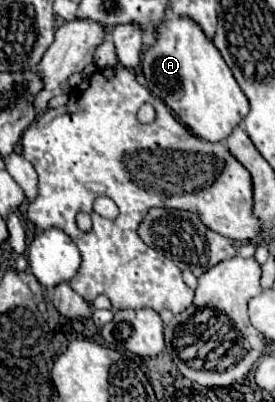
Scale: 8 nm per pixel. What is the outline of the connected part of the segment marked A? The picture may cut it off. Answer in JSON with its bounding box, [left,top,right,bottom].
[141,17,249,143]

